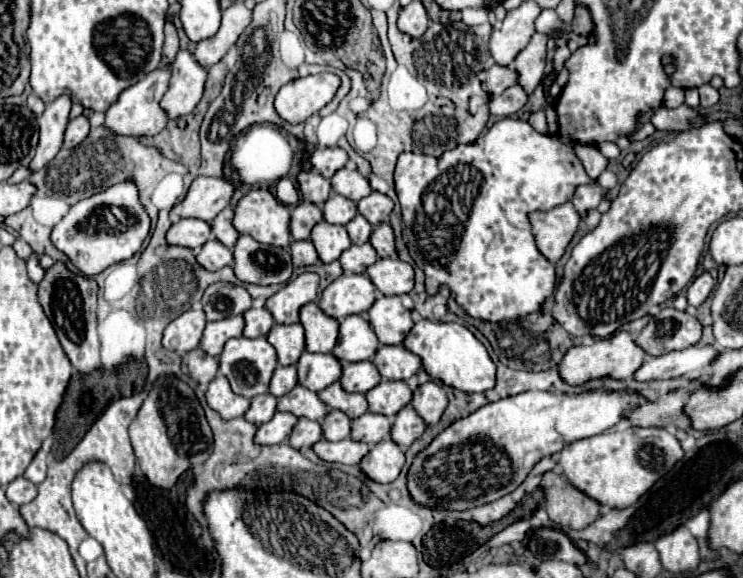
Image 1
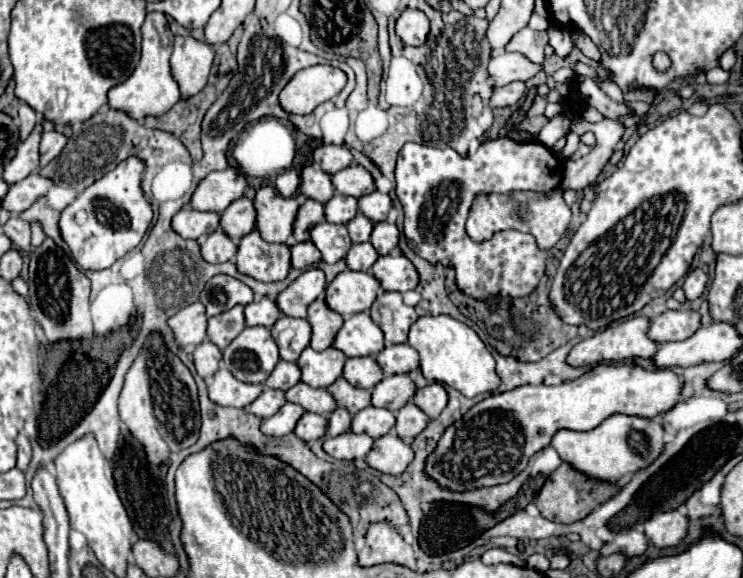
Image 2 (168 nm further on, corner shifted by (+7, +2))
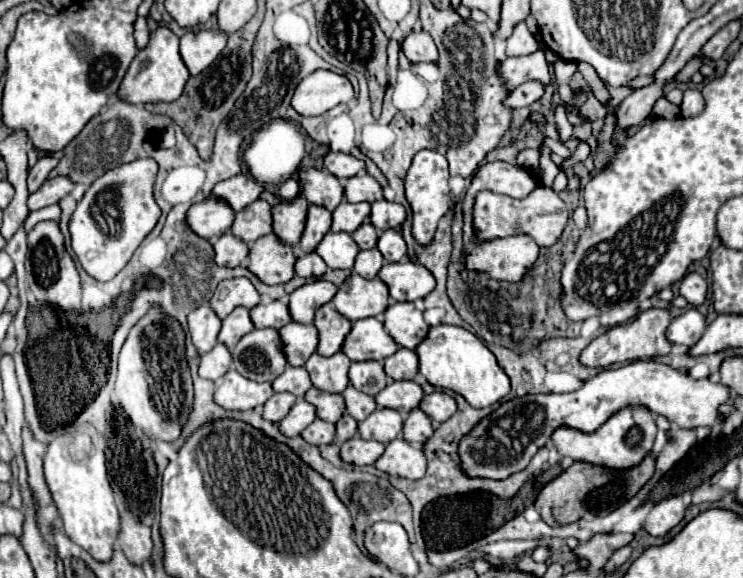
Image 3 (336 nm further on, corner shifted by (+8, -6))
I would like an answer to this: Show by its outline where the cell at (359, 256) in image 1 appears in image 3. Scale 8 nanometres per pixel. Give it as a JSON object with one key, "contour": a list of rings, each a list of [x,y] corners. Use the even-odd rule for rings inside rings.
{"contour":[[[371,248],[371,250],[363,250],[357,254],[353,270],[363,278],[375,278],[383,264],[385,264],[383,254],[377,248]]]}

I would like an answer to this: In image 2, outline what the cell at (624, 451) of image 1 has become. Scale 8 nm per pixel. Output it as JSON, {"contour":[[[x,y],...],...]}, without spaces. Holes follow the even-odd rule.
{"contour":[[[608,416],[600,426],[588,432],[558,430],[552,438],[552,448],[574,470],[594,480],[616,482],[628,472],[638,472],[650,466],[664,450],[664,428],[648,418],[638,416]]]}

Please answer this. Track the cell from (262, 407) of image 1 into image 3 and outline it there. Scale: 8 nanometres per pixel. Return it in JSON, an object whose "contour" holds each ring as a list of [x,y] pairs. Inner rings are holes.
{"contour":[[[289,392],[273,394],[273,396],[265,402],[265,406],[263,406],[263,418],[269,420],[269,422],[275,422],[275,424],[281,422],[281,420],[289,414],[291,406],[295,404],[295,400],[297,400],[297,396],[289,394]]]}

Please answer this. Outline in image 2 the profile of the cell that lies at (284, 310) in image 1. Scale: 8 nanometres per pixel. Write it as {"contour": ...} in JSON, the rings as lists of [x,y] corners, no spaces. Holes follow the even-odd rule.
{"contour":[[[318,268],[304,270],[284,292],[278,294],[278,308],[292,318],[306,318],[306,306],[314,302],[326,288],[324,272]]]}

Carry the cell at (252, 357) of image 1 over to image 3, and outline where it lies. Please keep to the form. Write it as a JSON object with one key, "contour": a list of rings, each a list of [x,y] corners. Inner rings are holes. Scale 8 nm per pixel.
{"contour":[[[263,328],[245,334],[231,354],[233,368],[257,382],[273,382],[287,366],[283,340],[275,328]]]}

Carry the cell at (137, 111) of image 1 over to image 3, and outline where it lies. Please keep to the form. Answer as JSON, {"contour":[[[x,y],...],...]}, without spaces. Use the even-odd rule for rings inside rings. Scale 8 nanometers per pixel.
{"contour":[[[159,26],[155,32],[151,32],[149,44],[133,58],[125,74],[125,80],[121,84],[121,98],[131,104],[173,102],[181,96],[187,80],[189,80],[189,70],[179,54],[179,38],[167,26]]]}

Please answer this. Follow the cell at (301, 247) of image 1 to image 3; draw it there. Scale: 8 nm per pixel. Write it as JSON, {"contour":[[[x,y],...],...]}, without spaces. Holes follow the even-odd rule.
{"contour":[[[311,252],[309,256],[301,256],[295,264],[295,272],[303,278],[321,278],[325,274],[325,270],[327,270],[327,266],[317,252]]]}

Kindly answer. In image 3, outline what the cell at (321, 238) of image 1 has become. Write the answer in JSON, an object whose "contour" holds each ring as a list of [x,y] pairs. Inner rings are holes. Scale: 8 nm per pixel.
{"contour":[[[329,232],[321,240],[321,244],[317,246],[317,254],[325,260],[325,264],[329,268],[349,270],[349,268],[353,268],[355,256],[359,254],[359,248],[357,248],[355,240],[351,238],[351,234]]]}

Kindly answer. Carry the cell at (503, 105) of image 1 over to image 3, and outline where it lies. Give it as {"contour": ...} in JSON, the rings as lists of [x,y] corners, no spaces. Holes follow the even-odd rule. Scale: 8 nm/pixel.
{"contour":[[[529,80],[529,82],[517,86],[509,94],[509,98],[505,100],[505,104],[509,108],[523,108],[523,106],[529,106],[535,100],[539,100],[543,94],[545,94],[545,84],[543,82],[537,82],[537,80]]]}

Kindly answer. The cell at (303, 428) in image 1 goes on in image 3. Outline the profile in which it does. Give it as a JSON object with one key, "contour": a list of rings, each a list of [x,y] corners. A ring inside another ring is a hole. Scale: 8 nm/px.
{"contour":[[[317,418],[315,422],[311,422],[303,432],[301,432],[303,440],[313,444],[313,446],[321,446],[321,444],[331,444],[335,438],[335,424],[329,424],[321,418]]]}

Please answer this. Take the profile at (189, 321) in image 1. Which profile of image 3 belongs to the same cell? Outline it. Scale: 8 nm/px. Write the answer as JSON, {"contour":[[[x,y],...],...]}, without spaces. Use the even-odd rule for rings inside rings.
{"contour":[[[201,304],[189,314],[189,332],[199,354],[209,352],[217,344],[217,334],[221,330],[221,320],[209,304]]]}

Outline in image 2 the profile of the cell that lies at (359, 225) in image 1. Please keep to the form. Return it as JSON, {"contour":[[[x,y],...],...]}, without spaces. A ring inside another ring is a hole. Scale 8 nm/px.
{"contour":[[[356,214],[354,216],[354,220],[350,220],[348,224],[346,224],[346,228],[348,228],[348,234],[350,234],[350,240],[356,244],[356,242],[366,242],[368,238],[370,238],[370,234],[372,234],[372,222],[370,220],[366,220],[366,216],[362,216],[362,214]]]}

